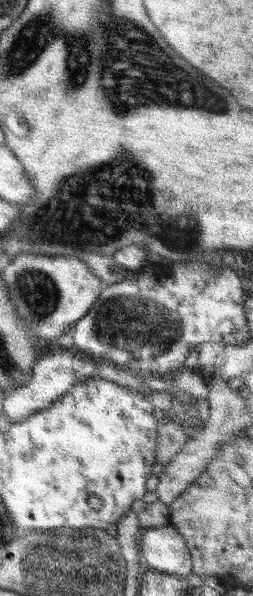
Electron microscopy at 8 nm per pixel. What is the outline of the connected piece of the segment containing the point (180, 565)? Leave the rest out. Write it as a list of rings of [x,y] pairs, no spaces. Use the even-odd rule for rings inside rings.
[[[174,526],[147,528],[142,532],[141,542],[140,555],[150,569],[184,579],[193,574],[186,540]]]

